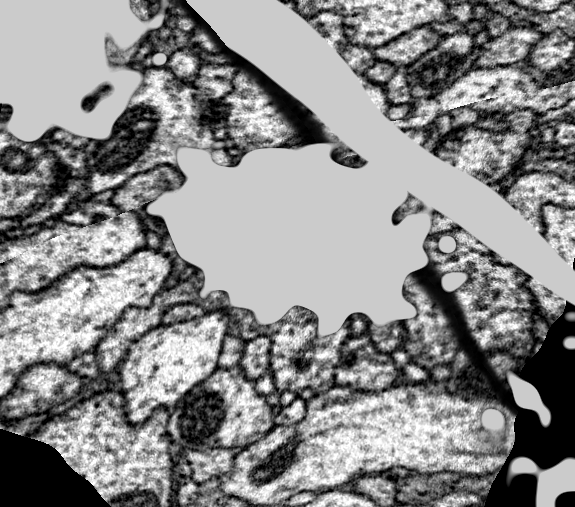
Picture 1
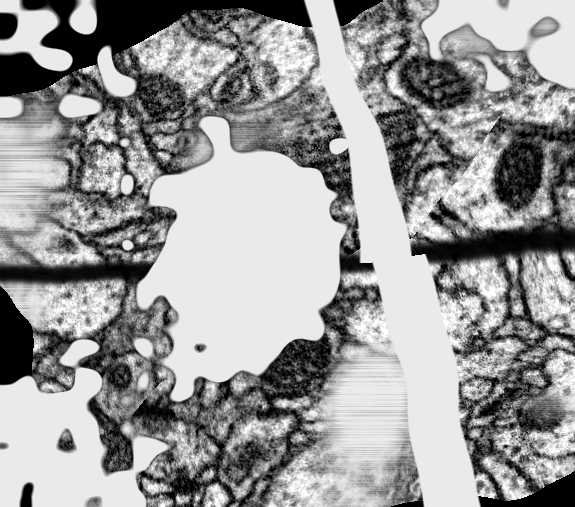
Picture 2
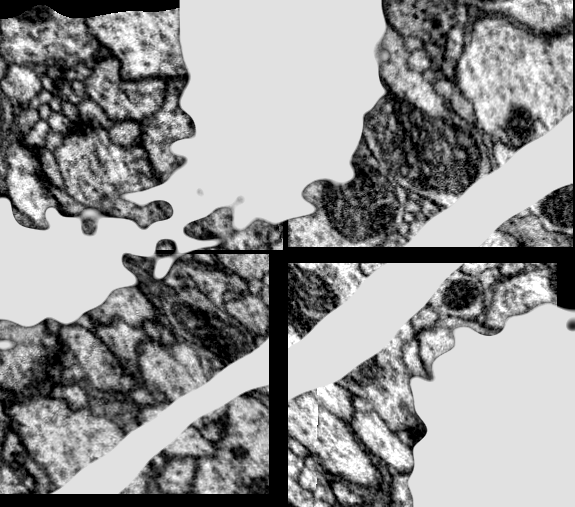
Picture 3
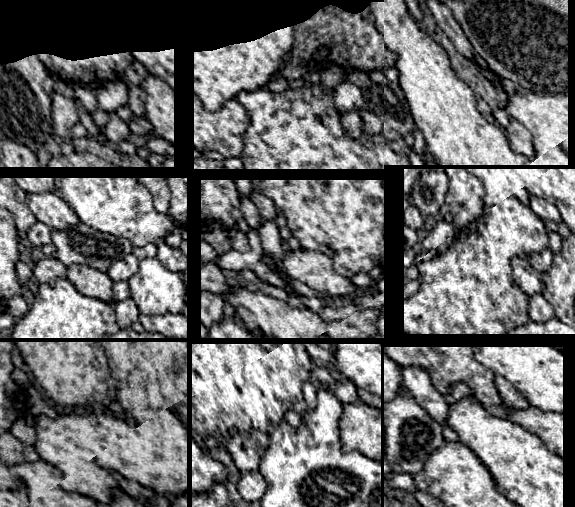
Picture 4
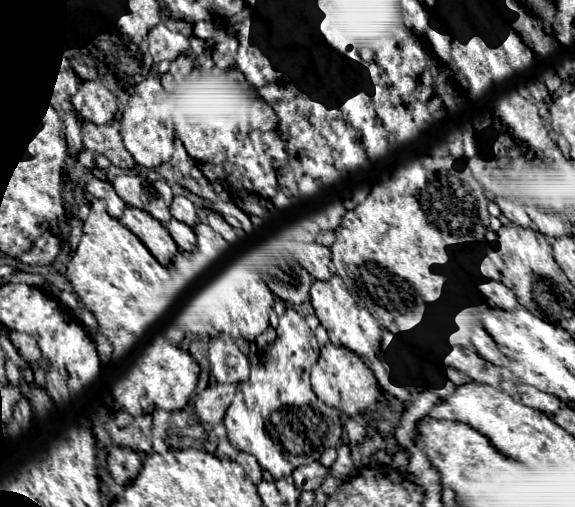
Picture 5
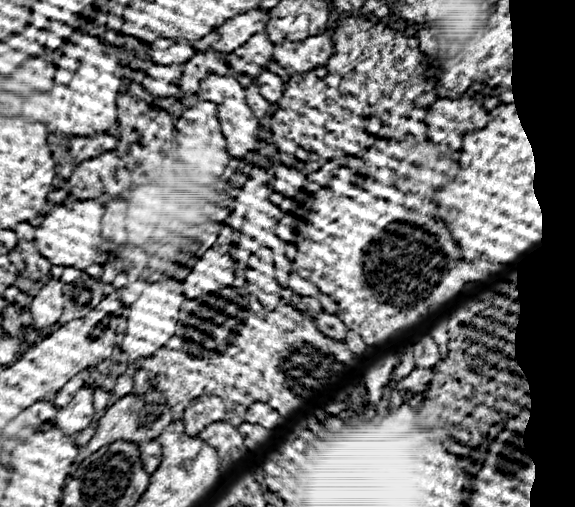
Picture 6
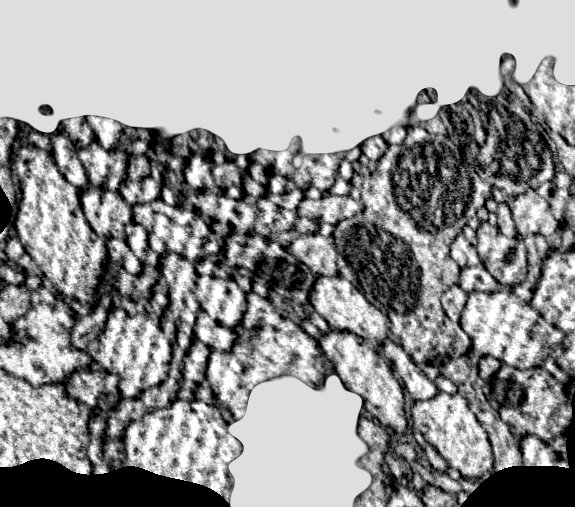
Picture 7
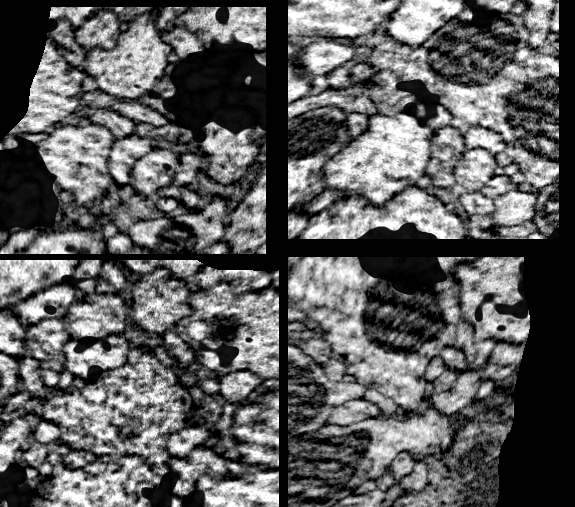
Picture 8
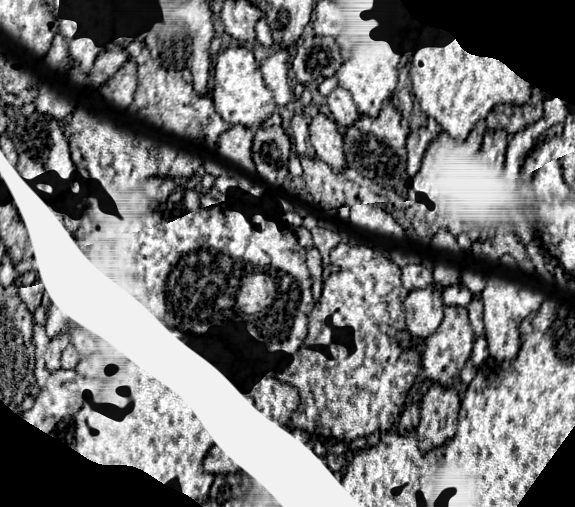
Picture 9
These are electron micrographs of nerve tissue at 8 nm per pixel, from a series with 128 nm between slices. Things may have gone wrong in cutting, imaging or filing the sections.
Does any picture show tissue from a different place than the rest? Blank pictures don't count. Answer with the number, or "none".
2

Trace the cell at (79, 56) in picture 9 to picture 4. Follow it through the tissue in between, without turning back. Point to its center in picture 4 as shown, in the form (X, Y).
(553, 383)

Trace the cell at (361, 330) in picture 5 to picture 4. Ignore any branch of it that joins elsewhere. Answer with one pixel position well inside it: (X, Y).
(363, 360)

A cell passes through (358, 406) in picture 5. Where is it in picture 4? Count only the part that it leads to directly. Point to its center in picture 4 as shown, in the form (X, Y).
(364, 428)

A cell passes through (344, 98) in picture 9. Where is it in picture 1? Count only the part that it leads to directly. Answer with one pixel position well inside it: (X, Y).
(212, 83)

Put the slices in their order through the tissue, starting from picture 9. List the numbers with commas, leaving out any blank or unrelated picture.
9, 6, 8, 7, 3, 5, 1, 4

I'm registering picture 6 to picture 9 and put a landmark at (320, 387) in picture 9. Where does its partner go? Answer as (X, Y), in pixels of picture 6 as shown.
(402, 98)

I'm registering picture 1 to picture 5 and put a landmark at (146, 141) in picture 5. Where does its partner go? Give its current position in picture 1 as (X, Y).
(470, 86)

